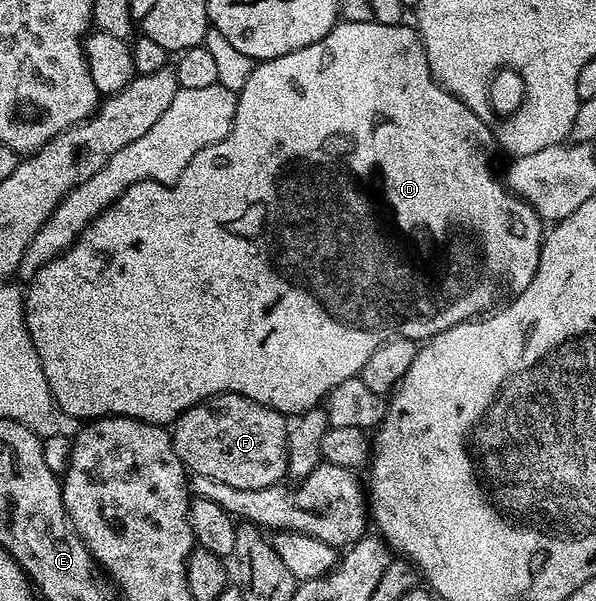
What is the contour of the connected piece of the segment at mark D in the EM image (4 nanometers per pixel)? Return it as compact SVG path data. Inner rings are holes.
M375 21L370 23L337 22L336 26L330 29L330 33L326 33L322 41L314 41L314 45L306 45L306 49L294 49L294 53L286 53L282 57L257 62L236 99L237 111L233 119L232 130L224 139L194 154L192 160L186 165L182 177L178 177L176 183L171 185L155 183L153 179L132 183L130 189L126 189L126 193L119 195L106 210L100 212L100 215L76 238L76 242L67 251L63 251L57 259L51 259L45 267L38 268L36 276L27 284L24 296L24 320L30 337L34 341L38 361L42 361L42 373L46 373L50 393L57 405L70 417L81 421L91 421L103 419L106 415L121 415L143 423L172 425L182 412L190 409L195 403L203 403L205 399L225 393L250 397L262 405L274 408L285 417L295 417L311 407L321 406L328 392L342 385L342 381L357 378L360 370L366 365L366 361L370 361L374 349L378 349L386 340L397 338L427 341L433 335L442 333L454 325L471 320L473 317L483 316L493 306L491 303L499 297L500 291L506 290L507 287L512 290L512 293L519 293L522 289L526 289L526 285L530 285L538 269L540 246L546 238L545 224L528 200L520 198L515 191L506 186L501 176L500 180L492 172L492 154L498 151L498 140L493 128L491 126L488 128L481 116L475 115L457 95L452 95L433 77L424 42L421 41L420 33L415 26L382 25Z

